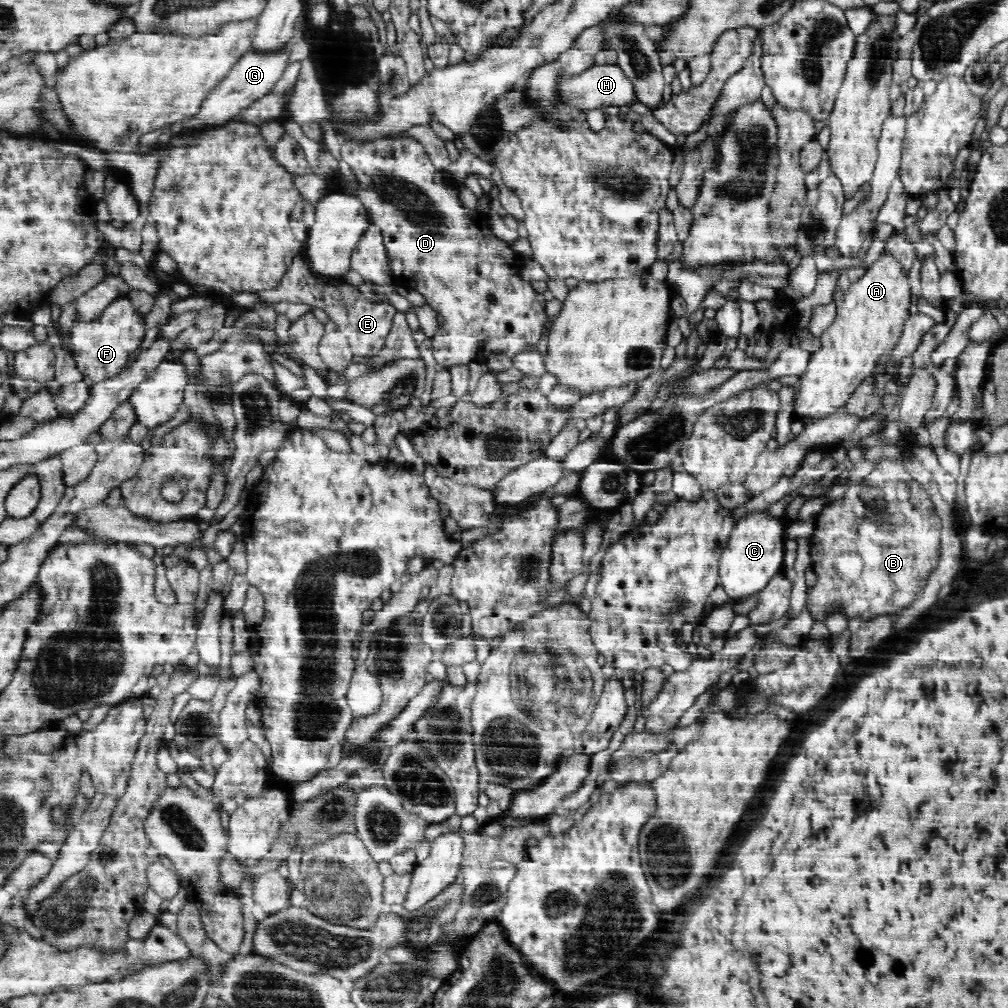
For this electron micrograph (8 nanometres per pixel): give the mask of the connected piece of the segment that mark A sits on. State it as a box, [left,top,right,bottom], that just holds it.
[794,250,913,419]

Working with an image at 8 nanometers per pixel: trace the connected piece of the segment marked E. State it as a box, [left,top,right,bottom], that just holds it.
[253,249,397,360]

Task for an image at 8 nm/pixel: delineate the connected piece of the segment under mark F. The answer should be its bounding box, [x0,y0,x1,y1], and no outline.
[69,294,148,384]

